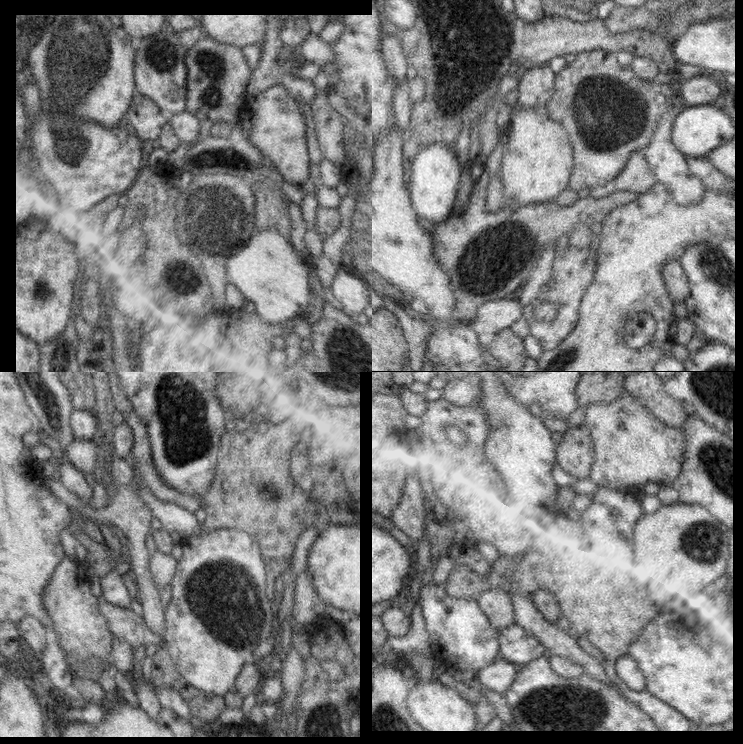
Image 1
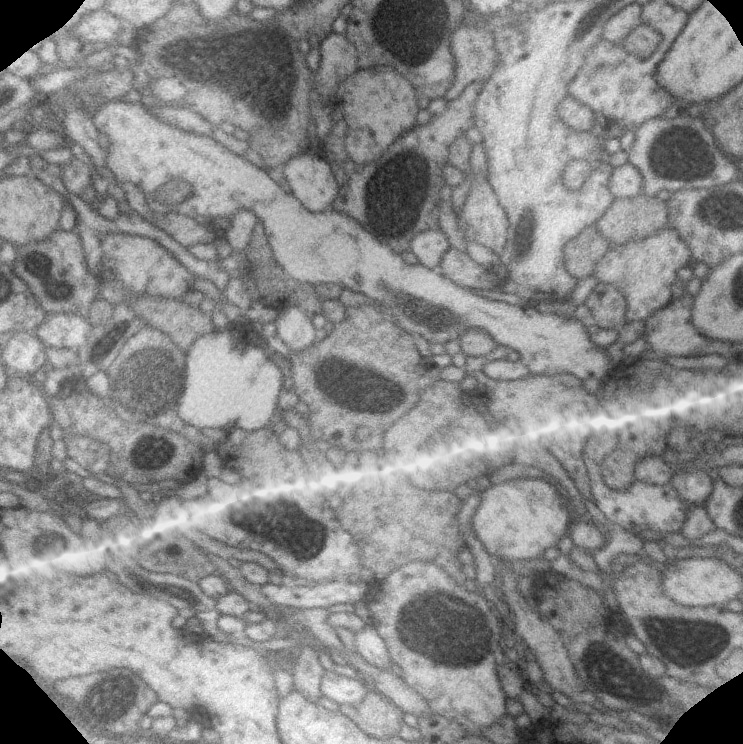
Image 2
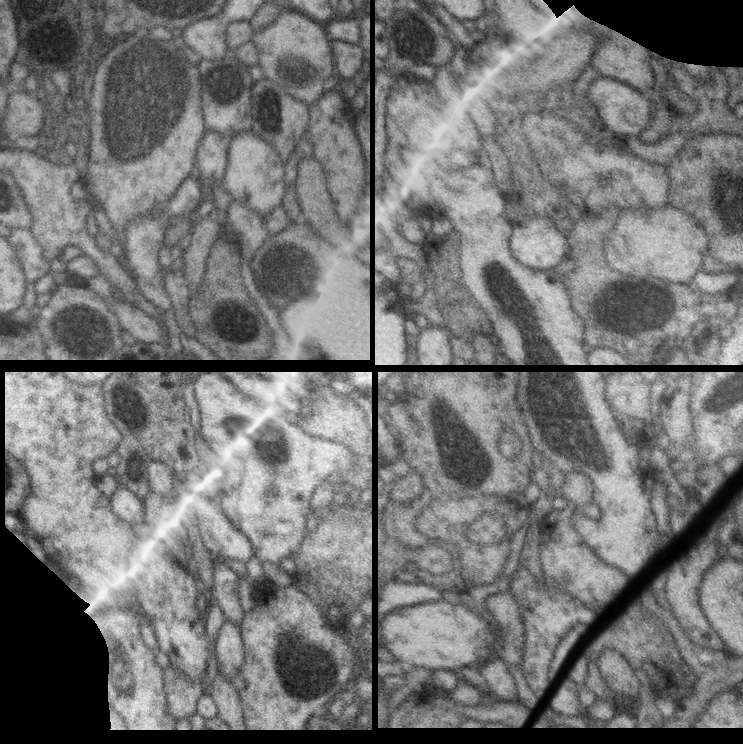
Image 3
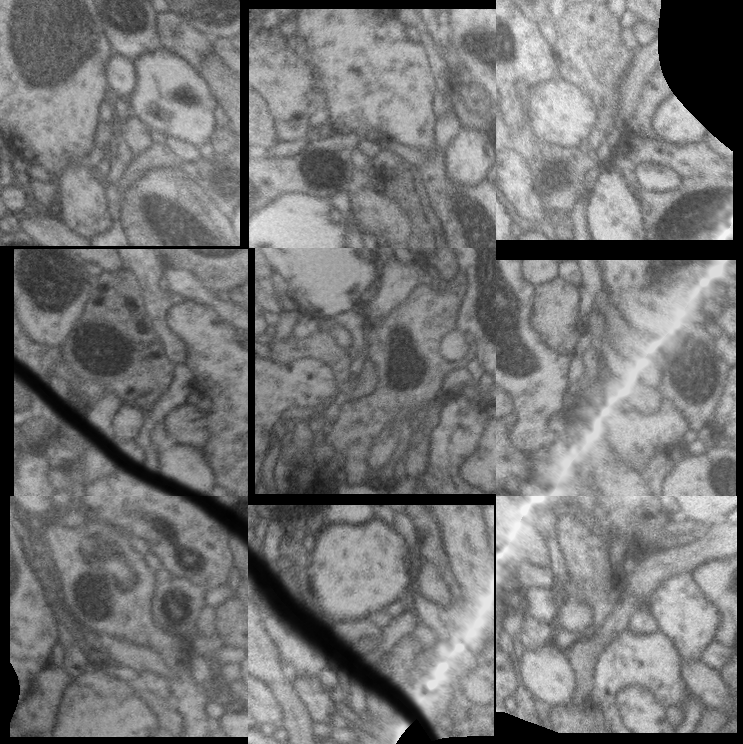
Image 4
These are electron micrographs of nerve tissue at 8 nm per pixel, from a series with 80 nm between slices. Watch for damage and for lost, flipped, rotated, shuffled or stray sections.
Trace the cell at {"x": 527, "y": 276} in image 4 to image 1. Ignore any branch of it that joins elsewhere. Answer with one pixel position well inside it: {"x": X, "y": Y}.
{"x": 493, "y": 317}

